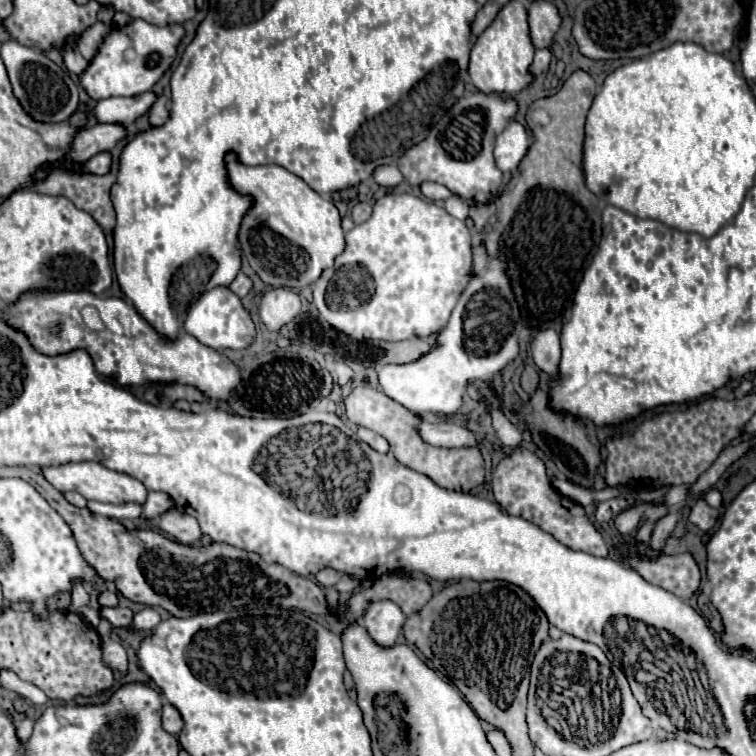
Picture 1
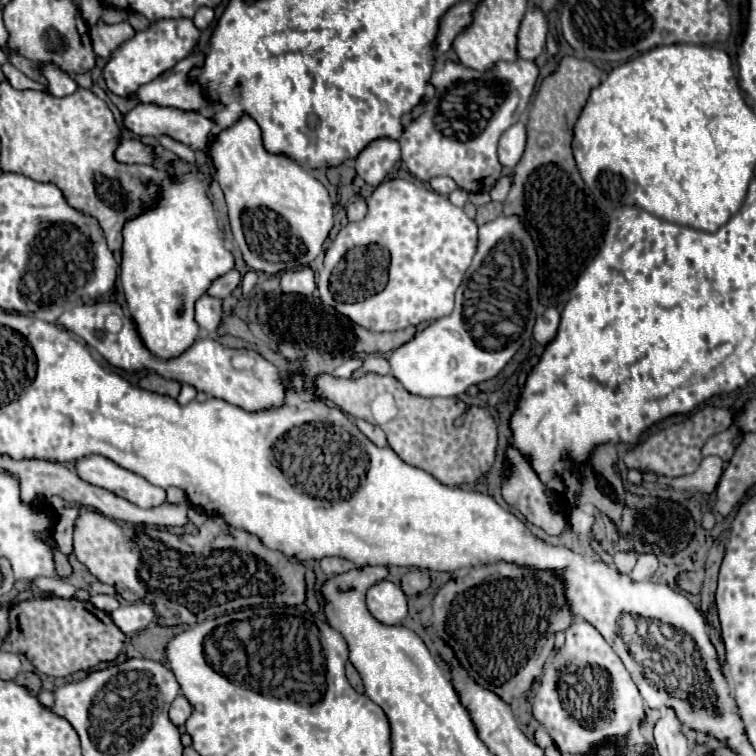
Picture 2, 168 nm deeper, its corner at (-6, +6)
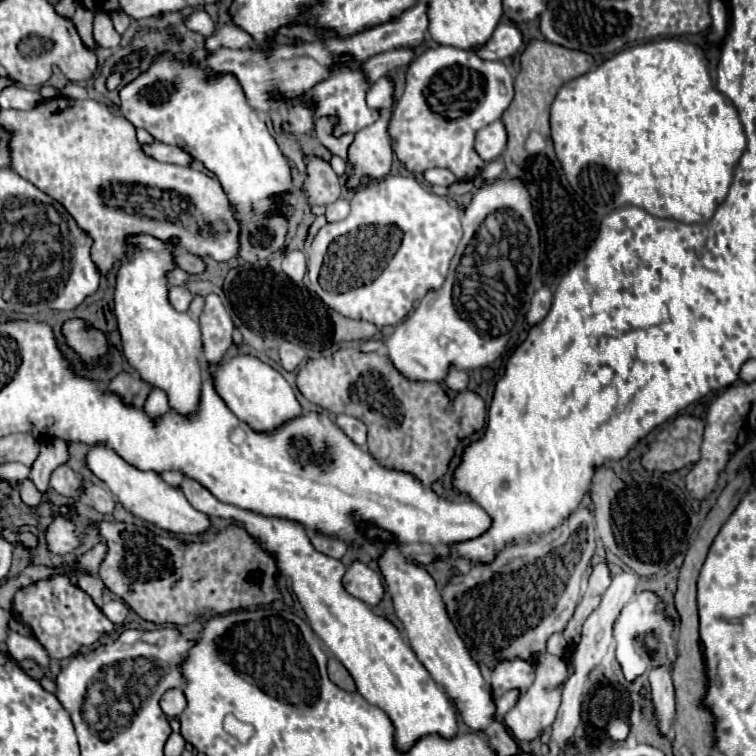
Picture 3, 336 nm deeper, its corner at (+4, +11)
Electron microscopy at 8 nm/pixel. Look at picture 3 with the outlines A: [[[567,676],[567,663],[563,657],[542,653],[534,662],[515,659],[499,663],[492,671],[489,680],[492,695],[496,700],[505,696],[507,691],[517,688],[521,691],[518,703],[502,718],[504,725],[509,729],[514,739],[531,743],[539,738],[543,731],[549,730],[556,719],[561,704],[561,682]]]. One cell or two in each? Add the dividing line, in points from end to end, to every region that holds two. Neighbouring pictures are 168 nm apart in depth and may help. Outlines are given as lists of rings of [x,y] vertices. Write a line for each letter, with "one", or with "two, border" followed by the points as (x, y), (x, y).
A: two, border (534, 662), (533, 682), (521, 695)

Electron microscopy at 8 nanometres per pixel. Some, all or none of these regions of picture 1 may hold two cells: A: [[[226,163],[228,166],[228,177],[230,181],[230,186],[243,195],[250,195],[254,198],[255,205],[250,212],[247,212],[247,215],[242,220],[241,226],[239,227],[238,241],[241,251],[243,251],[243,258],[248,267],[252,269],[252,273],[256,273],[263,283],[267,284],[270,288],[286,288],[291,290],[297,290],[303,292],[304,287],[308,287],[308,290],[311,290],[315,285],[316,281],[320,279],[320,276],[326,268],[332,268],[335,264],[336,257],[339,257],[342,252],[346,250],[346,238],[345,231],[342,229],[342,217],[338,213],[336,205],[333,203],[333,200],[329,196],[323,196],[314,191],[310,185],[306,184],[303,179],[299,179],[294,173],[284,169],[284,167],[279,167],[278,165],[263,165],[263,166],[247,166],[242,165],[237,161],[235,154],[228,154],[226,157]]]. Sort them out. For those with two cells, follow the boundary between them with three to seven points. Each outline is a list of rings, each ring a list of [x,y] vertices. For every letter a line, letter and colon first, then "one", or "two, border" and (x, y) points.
A: one

